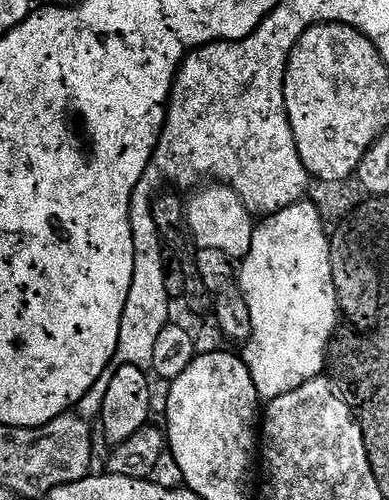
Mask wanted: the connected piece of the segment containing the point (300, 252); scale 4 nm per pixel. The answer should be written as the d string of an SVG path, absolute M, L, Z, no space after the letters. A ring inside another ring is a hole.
M304 198L279 213L266 215L256 225L251 250L239 266L238 284L250 308L253 330L251 340L256 346L242 351L241 357L253 376L260 399L267 402L299 388L311 379L313 372L321 366L327 336L335 320L339 292L331 262L330 235L327 227L317 218L319 209L318 203Z

